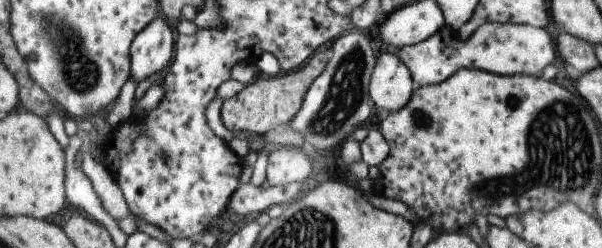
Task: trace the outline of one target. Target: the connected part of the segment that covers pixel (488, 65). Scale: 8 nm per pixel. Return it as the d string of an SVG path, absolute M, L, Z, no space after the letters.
M490 22L485 23L468 39L461 38L452 26L446 25L422 43L400 48L398 55L410 68L413 78L420 86L431 86L446 81L452 73L464 68L503 76L540 76L542 69L556 59L557 45L556 38L552 38L543 27Z

